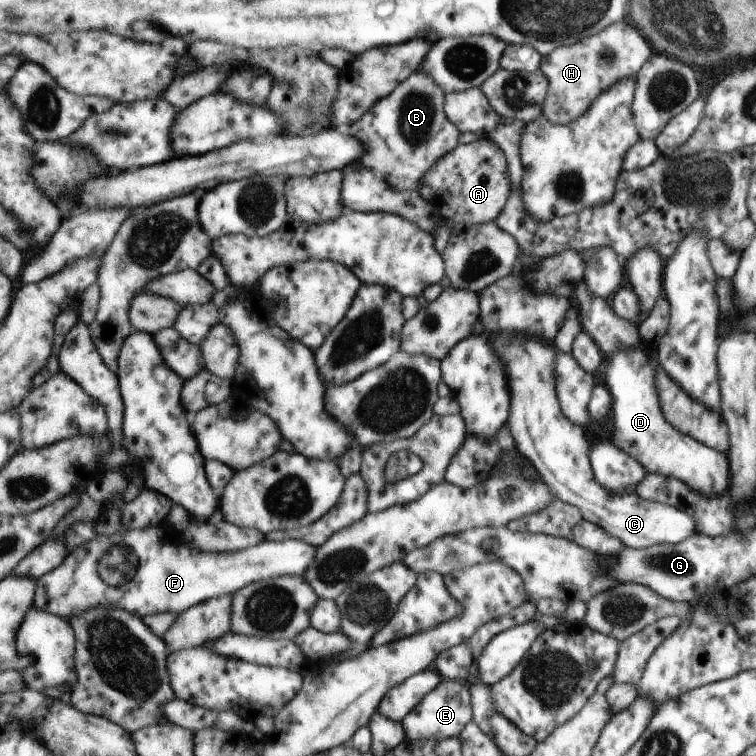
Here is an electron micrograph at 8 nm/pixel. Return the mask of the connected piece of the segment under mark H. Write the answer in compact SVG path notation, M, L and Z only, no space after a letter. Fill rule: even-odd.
M628 20L616 22L576 44L559 46L552 53L543 55L540 69L548 79L549 94L546 94L546 100L542 104L542 116L548 122L568 126L570 122L580 118L586 110L590 110L590 104L598 98L598 94L602 94L622 78L635 76L653 53L650 42ZM556 96L558 100L562 100L562 96L564 100L566 96L570 96L568 112L564 112L562 106L550 104L554 102Z

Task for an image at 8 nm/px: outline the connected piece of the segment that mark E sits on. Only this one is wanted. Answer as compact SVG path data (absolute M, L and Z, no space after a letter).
M444 678L401 720L401 723L410 740L440 740L458 737L472 720L473 707L469 684L464 685L460 681Z

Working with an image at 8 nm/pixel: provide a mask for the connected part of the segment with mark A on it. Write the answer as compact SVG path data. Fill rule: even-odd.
M488 138L458 145L434 162L422 180L424 182L419 192L453 226L456 223L474 226L496 221L512 196L513 180L509 174L509 161L501 147Z

